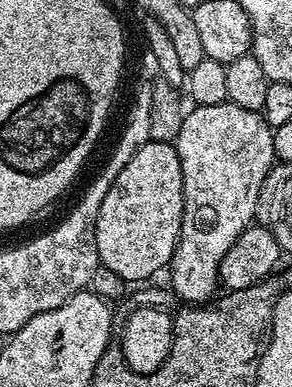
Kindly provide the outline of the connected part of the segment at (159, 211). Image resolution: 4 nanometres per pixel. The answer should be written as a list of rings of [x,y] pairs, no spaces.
[[[149,141],[144,143],[144,147],[140,147],[140,151],[136,151],[136,155],[132,155],[132,159],[128,159],[128,163],[124,166],[124,171],[120,171],[120,175],[116,175],[116,179],[112,183],[112,187],[108,187],[108,195],[104,195],[104,203],[100,203],[100,215],[96,215],[96,223],[94,224],[94,238],[96,239],[96,251],[101,268],[108,271],[116,271],[116,275],[120,275],[120,279],[124,279],[127,283],[134,281],[142,281],[138,283],[146,283],[149,277],[154,277],[158,272],[165,270],[170,264],[174,248],[178,242],[180,235],[180,227],[182,226],[182,212],[184,211],[184,191],[182,190],[182,172],[180,171],[180,155],[177,148],[169,141]]]

